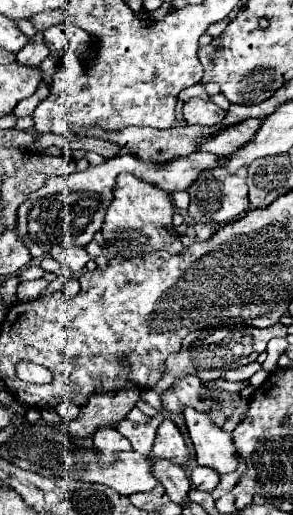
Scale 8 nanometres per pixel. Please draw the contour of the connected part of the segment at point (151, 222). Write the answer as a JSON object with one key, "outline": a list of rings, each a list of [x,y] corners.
{"outline":[[[121,174],[115,188],[115,198],[105,214],[105,222],[101,228],[107,240],[105,256],[135,258],[135,256],[157,252],[157,250],[179,254],[183,244],[181,244],[181,236],[175,232],[171,222],[173,214],[175,214],[175,206],[167,192],[159,190],[157,186],[151,186],[149,182],[139,182],[139,178],[135,178],[133,174]]]}

